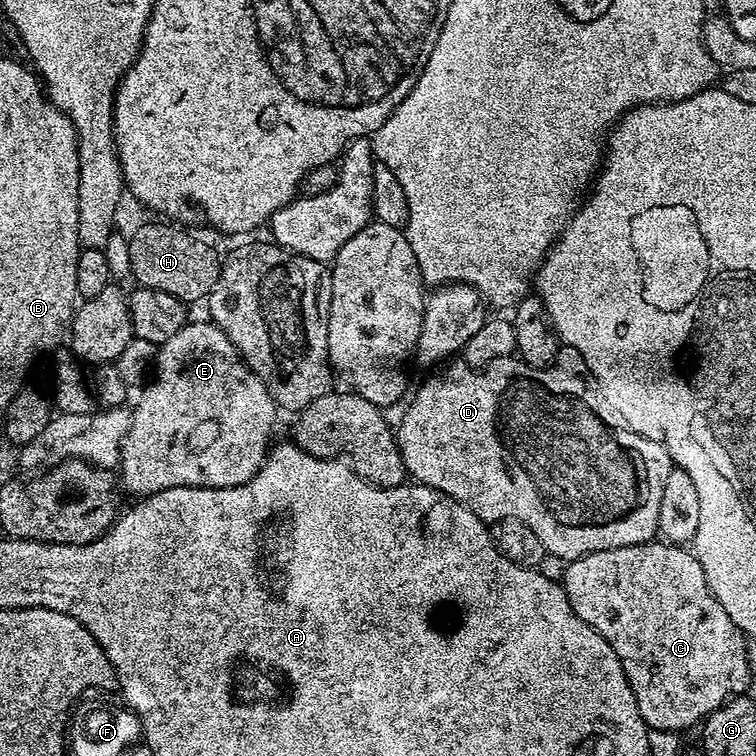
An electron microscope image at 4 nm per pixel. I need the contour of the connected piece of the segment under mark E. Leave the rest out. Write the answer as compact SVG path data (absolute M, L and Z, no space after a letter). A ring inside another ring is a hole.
M211 322L184 324L182 330L178 330L178 334L174 334L174 338L170 338L164 344L159 345L154 359L154 370L155 368L156 380L149 382L148 389L140 396L140 401L134 404L130 430L124 440L120 442L120 457L118 459L120 474L118 473L118 480L121 485L124 483L125 490L132 495L132 498L143 498L171 488L233 488L252 480L256 471L264 464L265 456L268 455L270 441L273 439L273 437L271 438L272 427L276 424L278 409L264 383L249 370L244 359L238 354L238 350L230 342L230 338L226 338L224 331Z

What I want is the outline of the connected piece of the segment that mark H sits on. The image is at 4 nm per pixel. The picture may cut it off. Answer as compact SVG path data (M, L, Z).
M175 223L144 224L127 237L129 244L131 279L142 288L162 294L174 294L185 302L203 301L214 290L220 277L221 253L216 253L212 244L207 244L192 232L175 228Z

